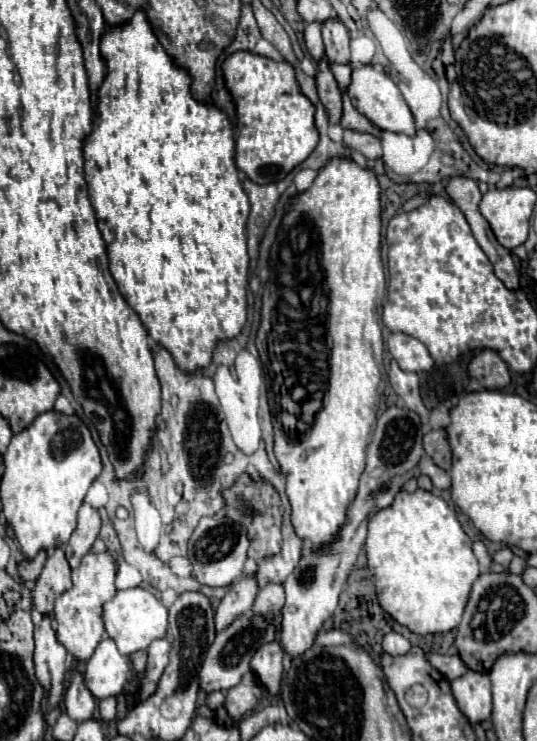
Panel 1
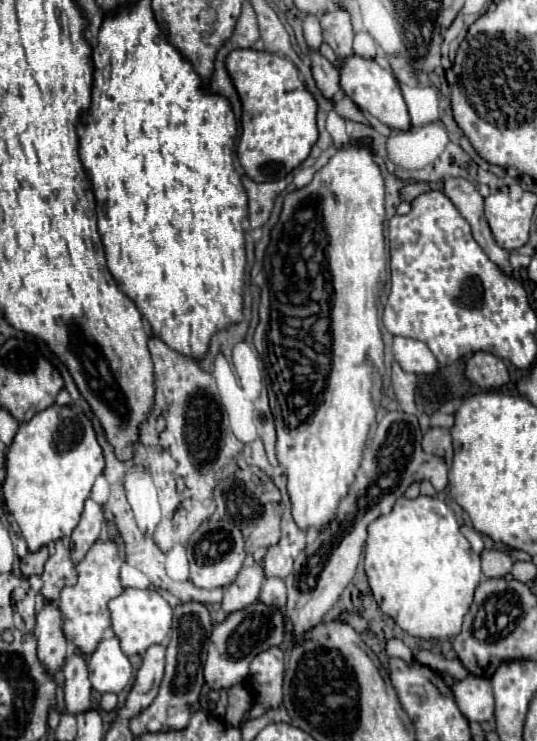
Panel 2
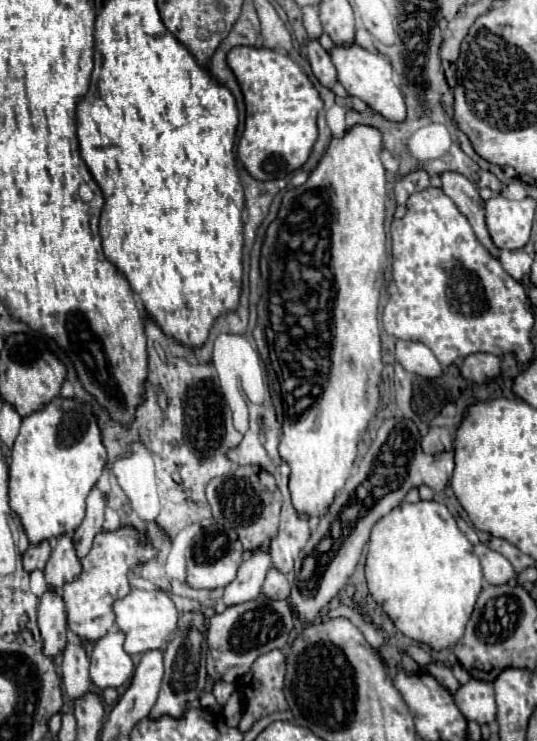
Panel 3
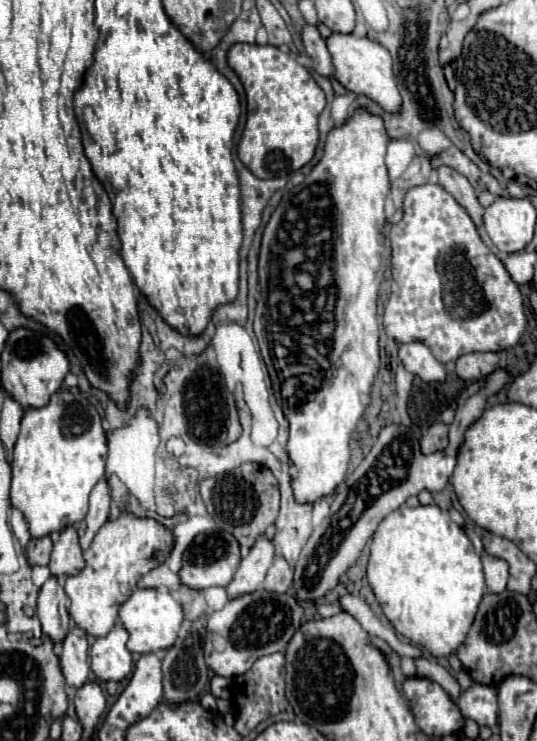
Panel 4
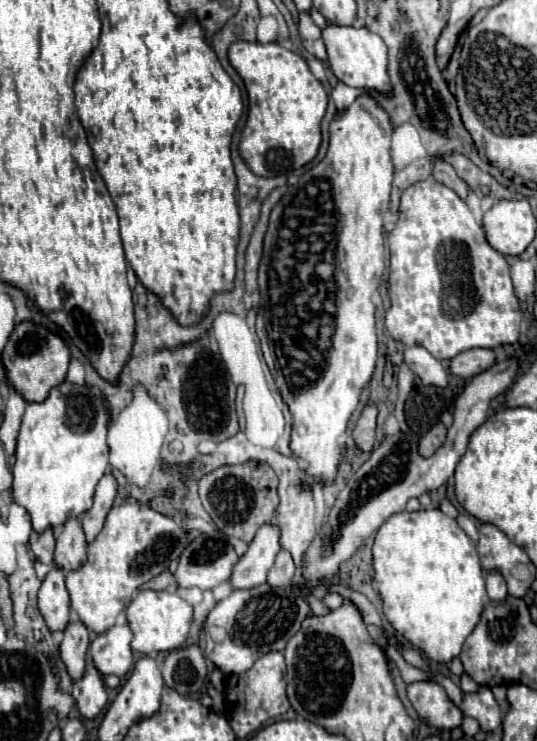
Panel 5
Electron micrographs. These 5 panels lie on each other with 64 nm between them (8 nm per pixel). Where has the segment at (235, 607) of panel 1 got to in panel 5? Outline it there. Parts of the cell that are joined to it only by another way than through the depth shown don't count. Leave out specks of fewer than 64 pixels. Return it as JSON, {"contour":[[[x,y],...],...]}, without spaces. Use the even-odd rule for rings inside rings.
{"contour":[[[262,526],[256,532],[256,538],[248,546],[248,552],[238,560],[232,572],[232,588],[256,588],[266,582],[266,574],[274,564],[276,554],[280,552],[280,528]]]}

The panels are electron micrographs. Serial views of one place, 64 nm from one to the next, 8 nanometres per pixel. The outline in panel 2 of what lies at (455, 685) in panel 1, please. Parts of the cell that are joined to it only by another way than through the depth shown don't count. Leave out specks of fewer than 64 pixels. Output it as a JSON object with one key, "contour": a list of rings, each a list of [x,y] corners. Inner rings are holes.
{"contour":[[[468,674],[452,684],[452,692],[460,712],[470,722],[486,722],[494,718],[494,696],[488,678],[476,678]]]}

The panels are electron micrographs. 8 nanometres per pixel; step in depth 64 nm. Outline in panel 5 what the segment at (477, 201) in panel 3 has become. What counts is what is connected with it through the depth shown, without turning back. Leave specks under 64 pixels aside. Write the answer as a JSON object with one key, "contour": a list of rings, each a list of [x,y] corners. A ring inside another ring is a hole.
{"contour":[[[440,158],[434,160],[434,178],[436,178],[440,184],[452,188],[462,200],[466,200],[466,196],[468,196],[468,192],[470,192],[470,190],[468,190],[468,184],[456,174],[456,170],[454,170],[448,162],[444,162],[444,160],[440,160]]]}

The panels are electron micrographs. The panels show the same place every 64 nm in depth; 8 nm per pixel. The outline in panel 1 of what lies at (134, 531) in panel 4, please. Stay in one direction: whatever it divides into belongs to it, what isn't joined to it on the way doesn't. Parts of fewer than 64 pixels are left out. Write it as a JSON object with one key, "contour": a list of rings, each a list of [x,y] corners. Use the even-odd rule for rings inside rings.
{"contour":[[[108,552],[102,554],[86,554],[76,570],[72,570],[72,588],[66,590],[54,608],[54,630],[58,642],[74,656],[76,662],[88,662],[92,652],[96,650],[98,642],[104,634],[104,622],[100,618],[100,610],[104,602],[108,602],[114,594],[114,580],[116,580],[116,564]]]}

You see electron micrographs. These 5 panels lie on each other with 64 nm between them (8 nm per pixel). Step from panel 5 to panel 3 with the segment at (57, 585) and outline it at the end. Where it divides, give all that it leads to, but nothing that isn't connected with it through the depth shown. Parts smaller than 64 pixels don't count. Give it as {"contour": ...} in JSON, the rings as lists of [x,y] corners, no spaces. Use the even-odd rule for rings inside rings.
{"contour":[[[46,590],[38,604],[38,628],[42,636],[42,652],[48,658],[56,658],[64,652],[68,640],[68,626],[64,614],[64,602],[54,590]]]}

